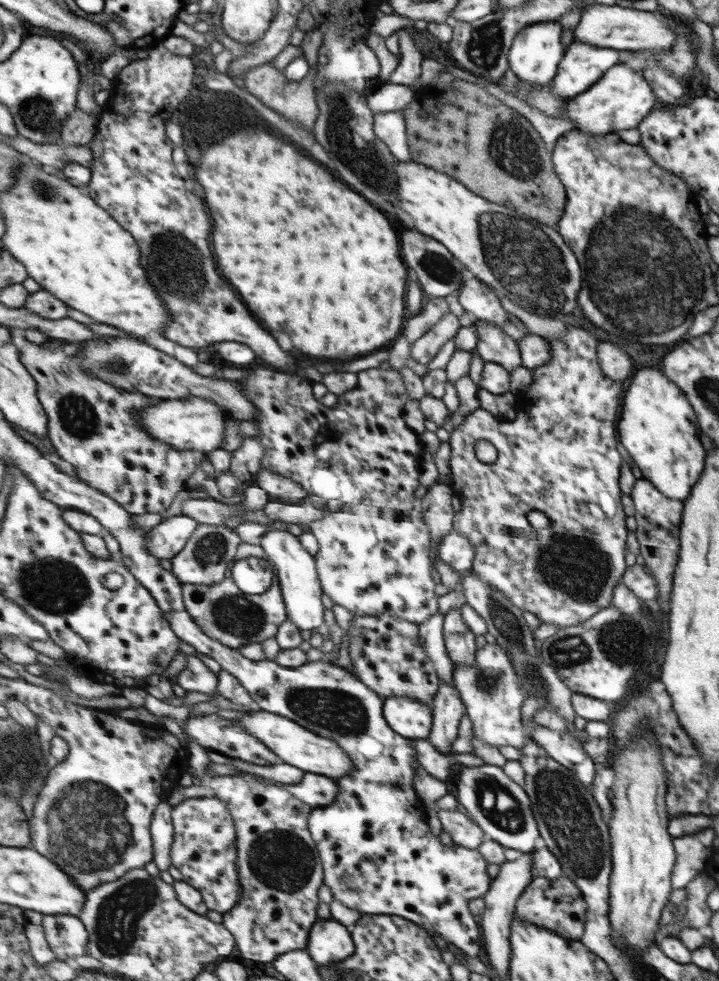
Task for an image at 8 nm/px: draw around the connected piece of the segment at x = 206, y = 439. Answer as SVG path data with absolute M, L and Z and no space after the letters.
M190 397L185 400L165 400L146 410L141 423L158 440L175 445L181 450L203 451L209 453L221 448L226 440L226 425L231 417L226 409L210 399Z

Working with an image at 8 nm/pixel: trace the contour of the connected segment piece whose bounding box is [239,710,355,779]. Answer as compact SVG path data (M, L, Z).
M248 711L239 718L249 732L264 740L278 756L288 764L301 768L303 771L325 774L337 779L352 774L355 764L353 756L338 741L316 733L313 729L306 728L298 721L274 714L268 711Z

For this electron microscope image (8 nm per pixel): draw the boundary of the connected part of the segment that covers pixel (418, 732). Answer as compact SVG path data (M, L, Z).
M405 696L385 700L385 719L394 732L407 739L426 739L432 734L433 708L430 704Z

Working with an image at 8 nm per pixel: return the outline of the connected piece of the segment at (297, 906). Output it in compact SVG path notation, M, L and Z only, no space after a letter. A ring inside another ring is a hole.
M224 775L208 781L215 796L229 804L238 826L239 869L245 888L239 906L225 914L223 922L237 937L241 957L256 962L274 963L278 958L298 950L308 950L314 925L319 921L320 888L325 885L325 865L317 841L310 830L314 808L300 800L288 788L259 780L254 775Z

